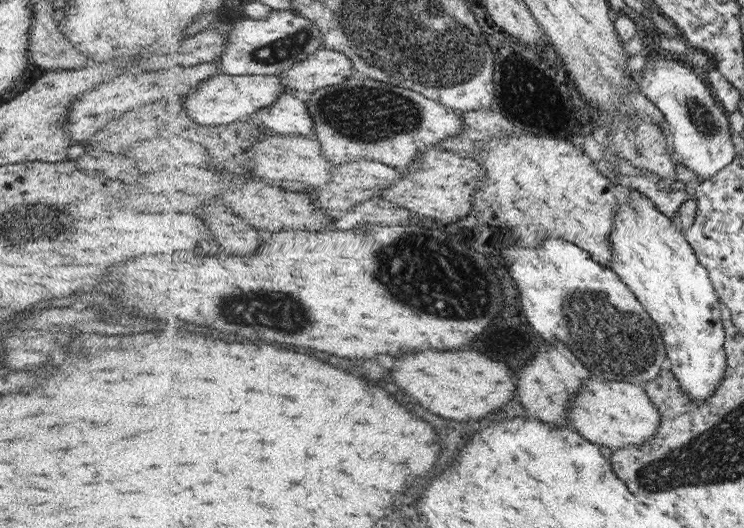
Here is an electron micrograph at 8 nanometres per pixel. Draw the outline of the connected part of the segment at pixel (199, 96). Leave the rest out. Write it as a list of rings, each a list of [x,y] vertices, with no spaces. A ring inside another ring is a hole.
[[[220,74],[202,81],[200,89],[196,88],[196,91],[188,93],[184,108],[198,124],[227,125],[242,120],[246,116],[255,117],[260,110],[276,103],[280,99],[280,95],[290,92],[292,90],[286,88],[281,75],[232,76]]]

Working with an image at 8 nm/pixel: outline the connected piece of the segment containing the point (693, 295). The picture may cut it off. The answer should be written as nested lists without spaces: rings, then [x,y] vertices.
[[[632,189],[630,195],[618,200],[617,212],[614,214],[614,227],[610,234],[610,248],[614,257],[605,263],[625,281],[626,286],[641,301],[642,306],[650,314],[657,326],[661,329],[661,337],[664,339],[665,350],[668,352],[668,362],[672,372],[676,374],[682,389],[692,401],[706,401],[718,387],[722,385],[722,379],[726,377],[725,336],[720,320],[720,308],[718,298],[714,294],[714,288],[708,280],[708,268],[704,264],[698,264],[696,252],[692,244],[684,237],[680,225],[676,225],[672,219],[660,213],[650,199]]]

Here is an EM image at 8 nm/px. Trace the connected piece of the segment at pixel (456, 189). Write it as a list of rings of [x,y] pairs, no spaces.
[[[430,148],[422,157],[418,157],[414,165],[417,165],[418,168],[414,169],[412,173],[410,173],[410,170],[405,170],[405,168],[399,168],[401,171],[405,171],[406,175],[384,189],[381,196],[384,200],[394,202],[402,209],[407,208],[408,211],[416,214],[416,218],[417,216],[432,217],[437,224],[442,224],[442,222],[450,224],[450,222],[454,222],[454,220],[458,220],[458,218],[462,218],[462,216],[466,216],[473,211],[471,206],[472,195],[474,195],[474,191],[478,191],[480,179],[486,177],[486,168],[480,166],[474,157],[446,151],[442,148]]]

